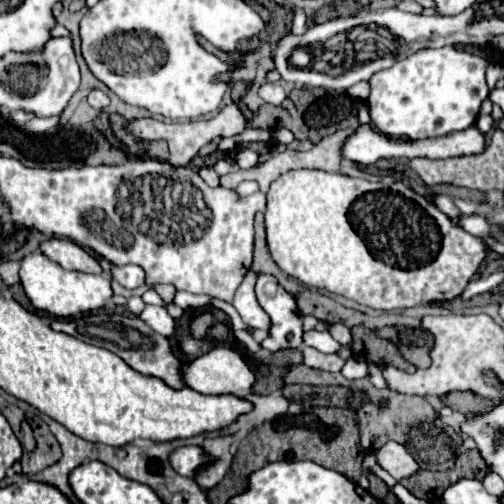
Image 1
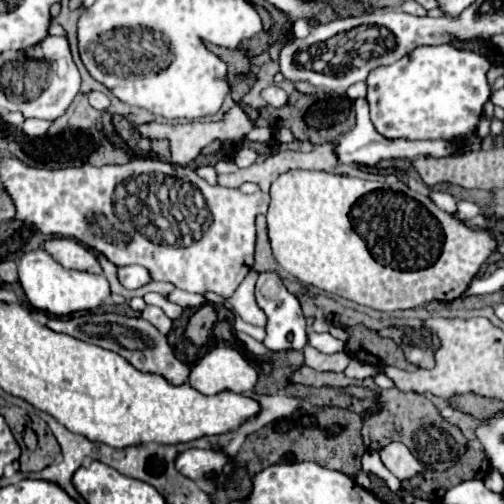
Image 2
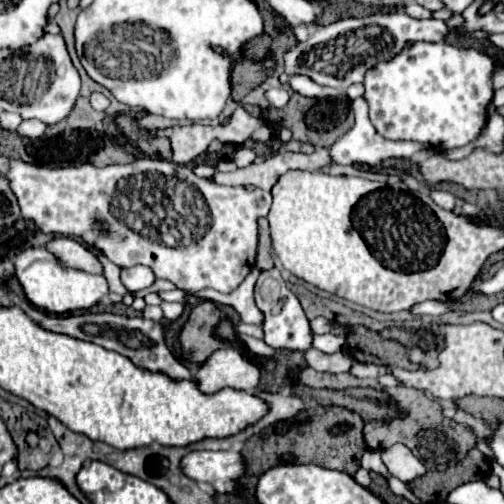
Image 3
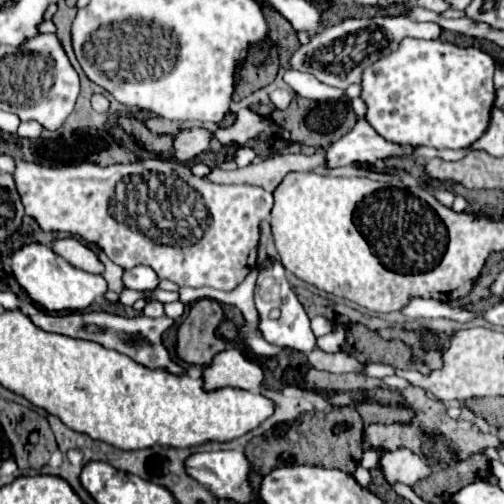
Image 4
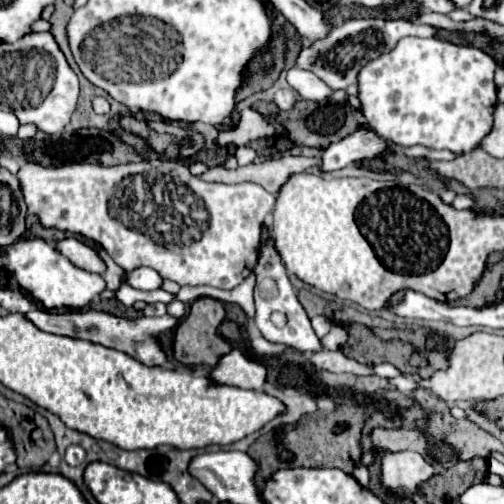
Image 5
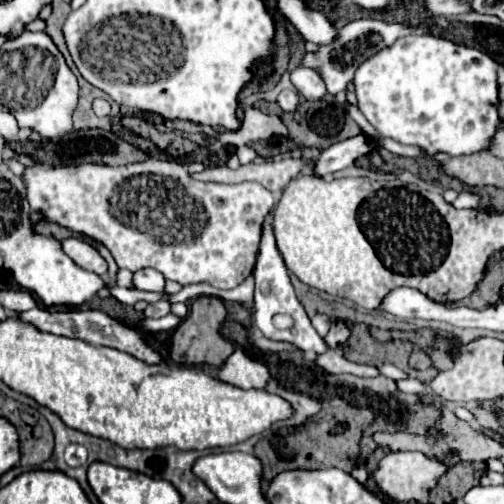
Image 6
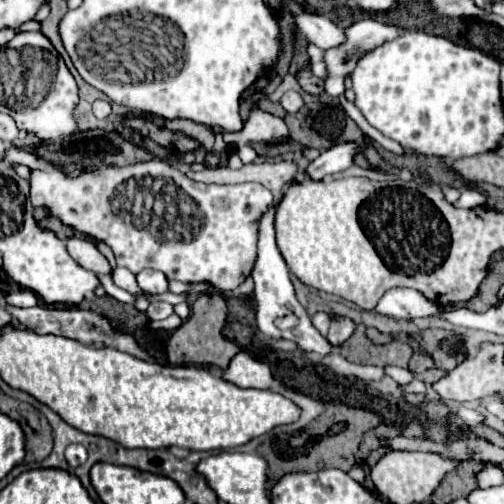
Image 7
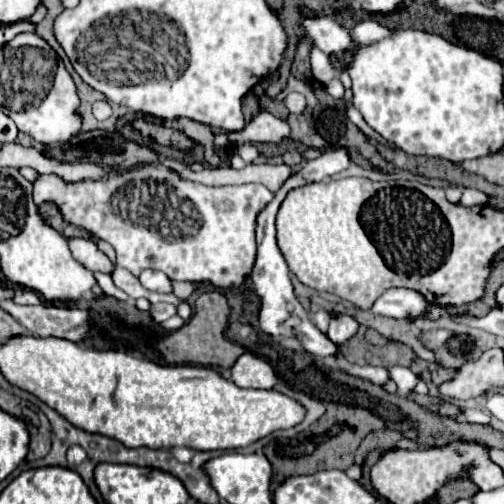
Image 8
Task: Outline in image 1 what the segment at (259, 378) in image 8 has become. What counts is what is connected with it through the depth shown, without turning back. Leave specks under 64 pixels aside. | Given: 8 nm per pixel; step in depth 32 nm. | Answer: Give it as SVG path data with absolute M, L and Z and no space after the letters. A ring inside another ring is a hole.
M212 348L194 362L184 364L184 384L200 394L246 394L256 376L232 348Z

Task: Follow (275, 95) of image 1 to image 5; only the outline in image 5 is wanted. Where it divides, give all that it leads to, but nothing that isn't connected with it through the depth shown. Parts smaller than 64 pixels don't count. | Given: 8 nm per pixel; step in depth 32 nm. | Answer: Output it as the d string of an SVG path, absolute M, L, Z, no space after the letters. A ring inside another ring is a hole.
M288 88L288 90L278 90L276 96L274 96L274 102L278 104L280 110L292 110L294 104L296 104L296 100L298 100L298 98L296 98L296 94L294 94L292 88Z

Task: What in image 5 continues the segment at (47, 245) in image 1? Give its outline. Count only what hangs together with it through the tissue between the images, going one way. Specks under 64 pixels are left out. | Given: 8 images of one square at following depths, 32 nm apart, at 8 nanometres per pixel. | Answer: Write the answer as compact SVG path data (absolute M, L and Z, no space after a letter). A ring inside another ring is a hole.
M64 238L58 242L60 252L70 258L78 268L88 270L88 272L96 272L96 274L104 274L106 272L106 264L104 260L98 256L98 252L94 248L90 248L88 244L76 240L76 238Z

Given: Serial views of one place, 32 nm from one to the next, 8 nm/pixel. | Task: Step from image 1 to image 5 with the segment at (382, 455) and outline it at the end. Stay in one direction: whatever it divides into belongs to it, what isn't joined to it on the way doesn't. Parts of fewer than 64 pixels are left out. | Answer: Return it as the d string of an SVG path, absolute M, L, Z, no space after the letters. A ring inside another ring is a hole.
M386 452L382 458L380 482L392 494L408 498L408 494L420 496L420 486L432 480L434 474L436 466L418 452Z

